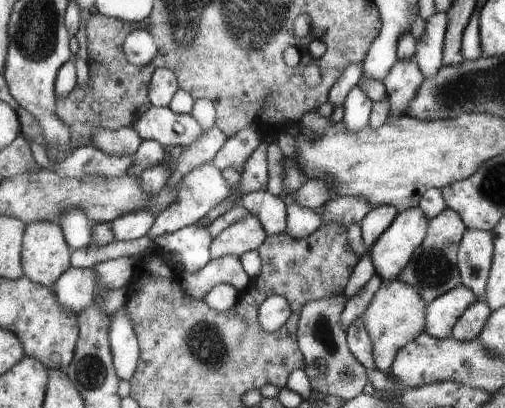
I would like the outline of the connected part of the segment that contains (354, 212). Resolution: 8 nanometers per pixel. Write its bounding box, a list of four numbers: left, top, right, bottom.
[318,196,374,227]

